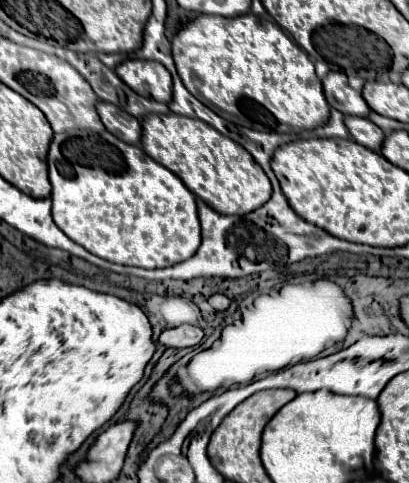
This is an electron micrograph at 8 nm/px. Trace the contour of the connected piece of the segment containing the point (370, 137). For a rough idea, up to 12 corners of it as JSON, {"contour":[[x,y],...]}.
{"contour":[[346,115],[354,141],[376,153],[386,135],[366,117]]}

